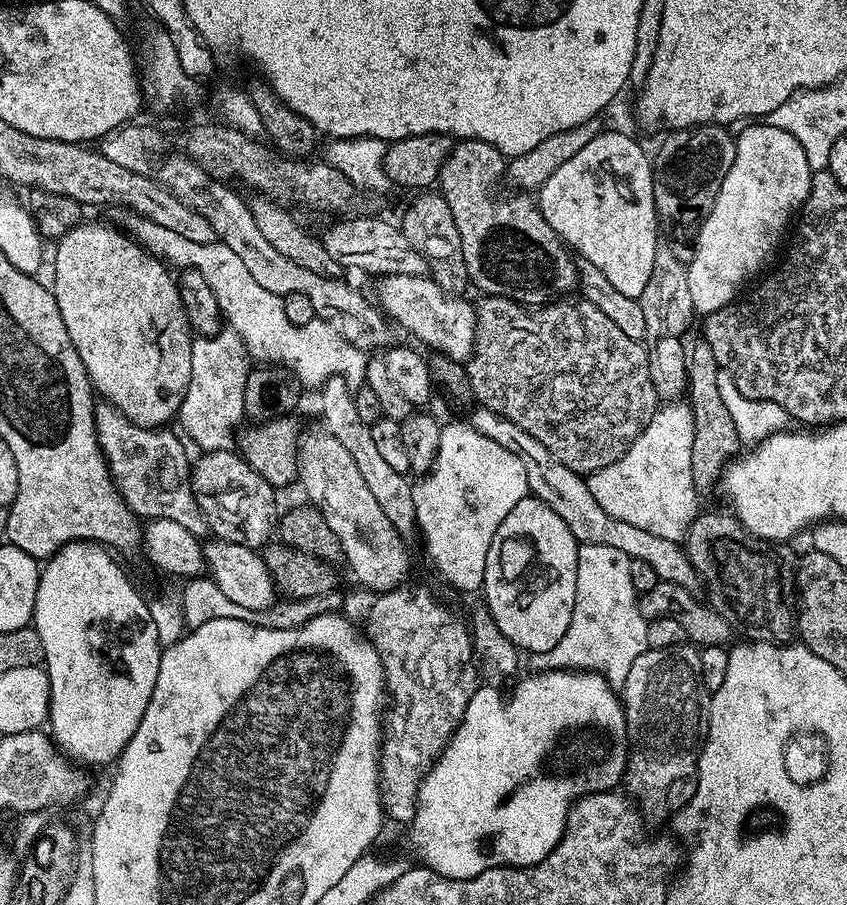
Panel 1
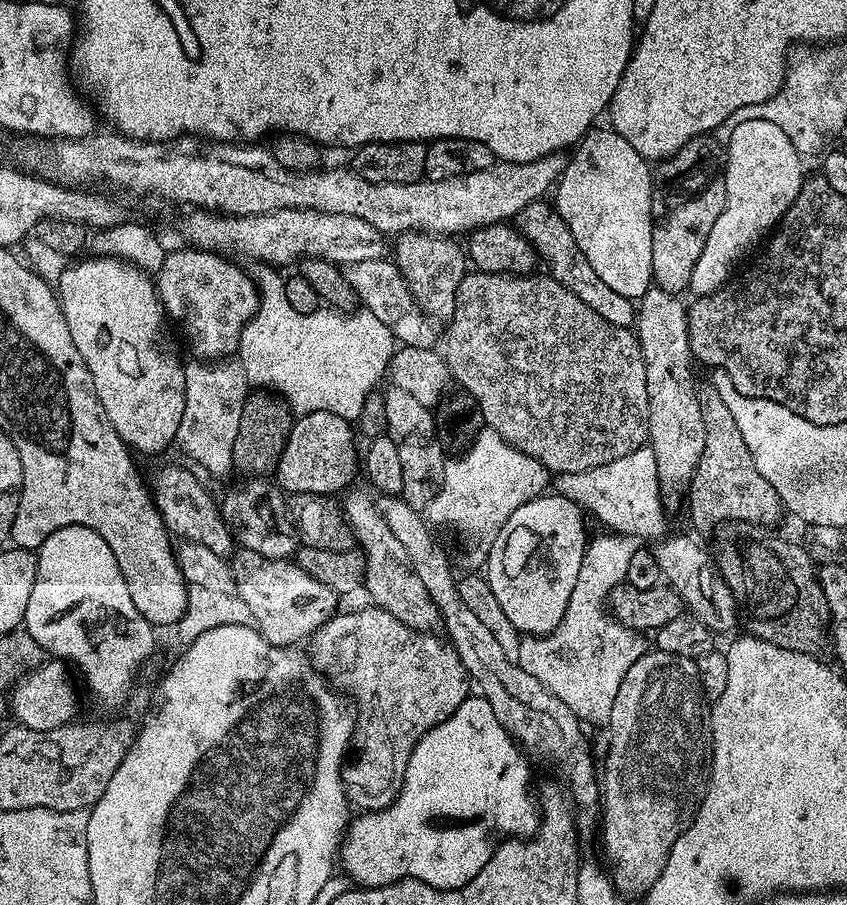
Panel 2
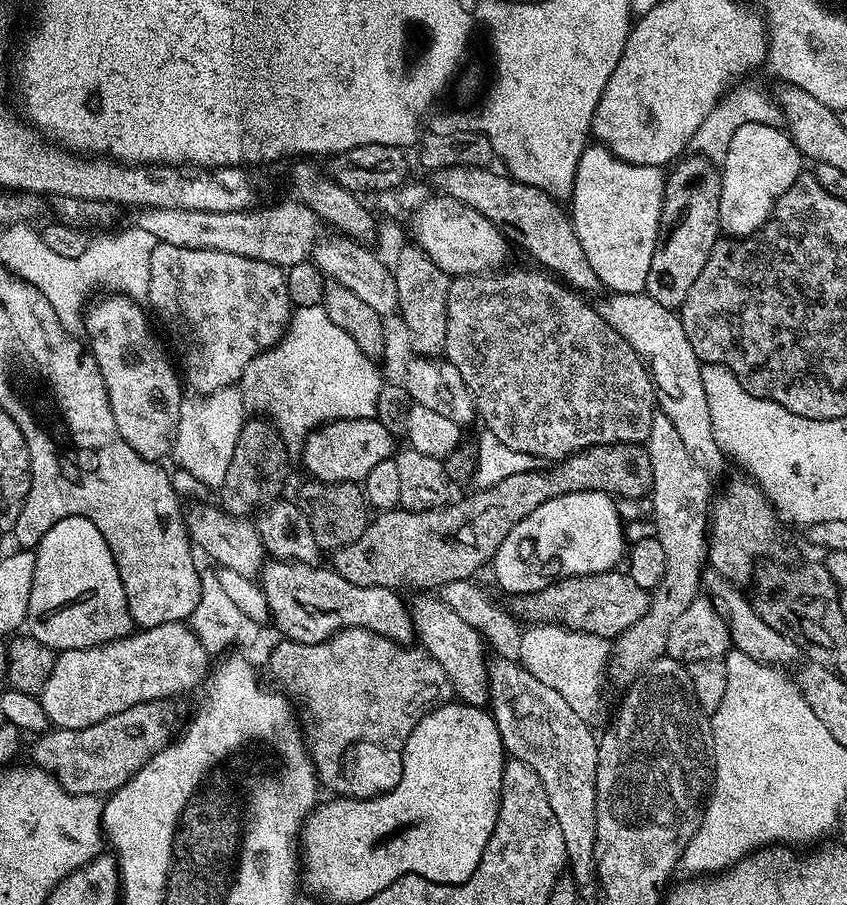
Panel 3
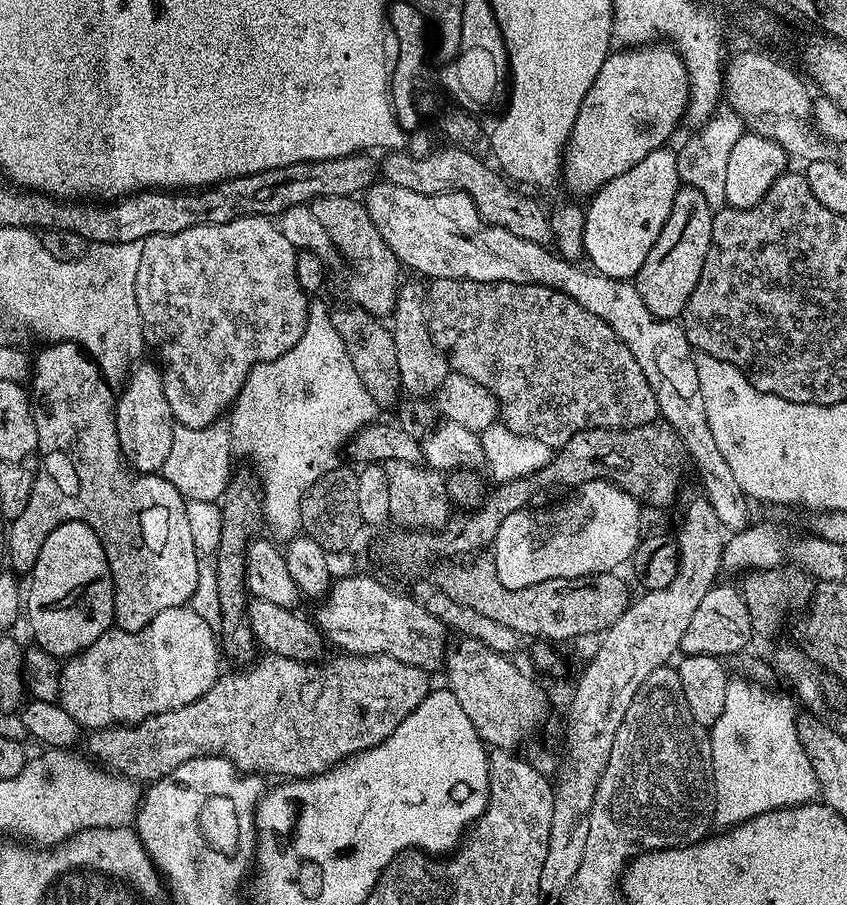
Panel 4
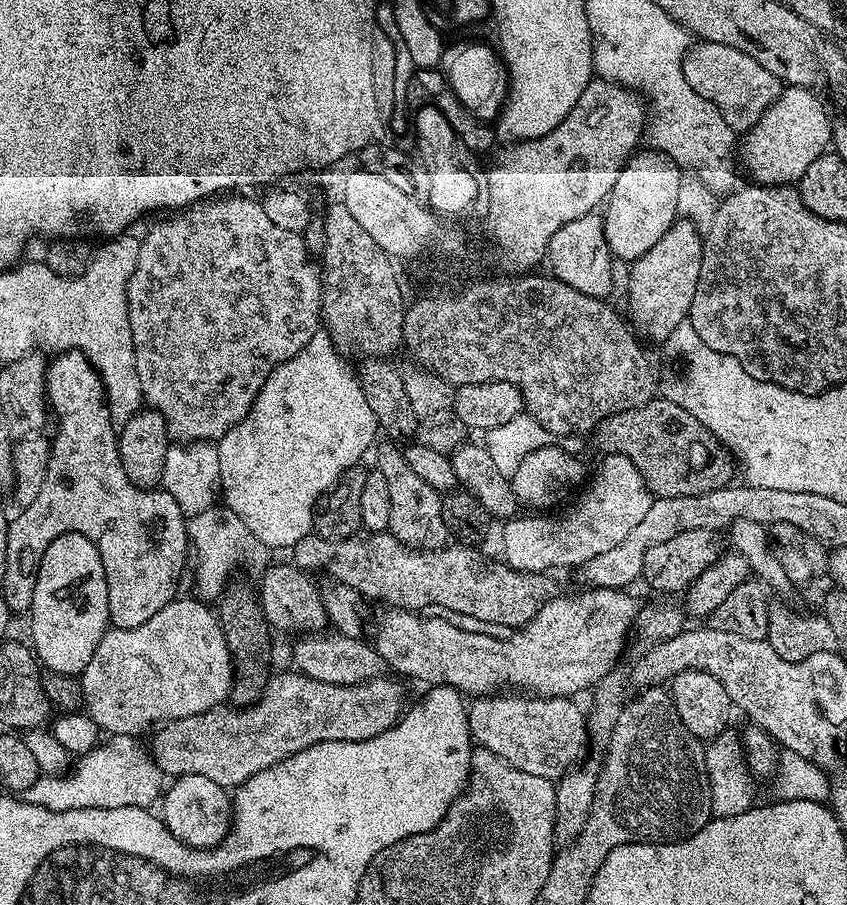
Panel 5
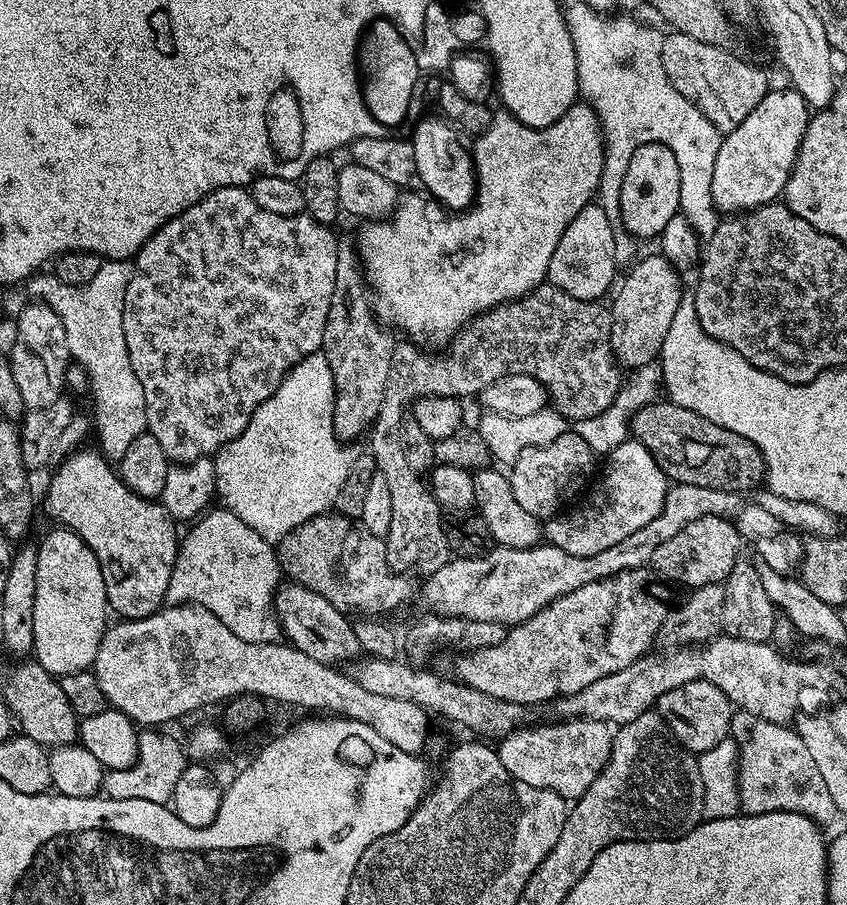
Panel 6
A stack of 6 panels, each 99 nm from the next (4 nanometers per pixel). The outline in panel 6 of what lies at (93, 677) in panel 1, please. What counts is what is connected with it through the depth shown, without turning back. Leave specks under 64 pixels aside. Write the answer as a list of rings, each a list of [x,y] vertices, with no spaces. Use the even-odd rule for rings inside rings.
[[[63,526],[53,527],[53,532],[38,540],[38,590],[34,594],[34,642],[32,652],[36,663],[57,678],[75,672],[89,671],[95,665],[98,646],[109,623],[110,609],[104,567],[98,562],[94,550],[86,546],[77,532]]]

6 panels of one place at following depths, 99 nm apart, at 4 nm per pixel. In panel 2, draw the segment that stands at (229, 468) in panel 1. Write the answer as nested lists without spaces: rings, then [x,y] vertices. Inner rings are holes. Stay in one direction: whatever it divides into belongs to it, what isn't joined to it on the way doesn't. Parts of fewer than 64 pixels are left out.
[[[248,478],[237,488],[232,488],[219,501],[220,515],[232,531],[233,541],[254,554],[262,554],[271,560],[286,560],[298,547],[296,526],[285,493],[275,483],[264,478]]]

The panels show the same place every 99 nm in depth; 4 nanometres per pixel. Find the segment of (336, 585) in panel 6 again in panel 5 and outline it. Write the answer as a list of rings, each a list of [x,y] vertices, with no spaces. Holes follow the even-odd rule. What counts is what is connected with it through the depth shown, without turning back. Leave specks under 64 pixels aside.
[[[365,531],[363,534],[357,534],[355,536],[347,536],[344,540],[327,540],[324,536],[310,535],[306,538],[302,538],[302,542],[298,542],[294,549],[294,563],[296,567],[307,570],[309,573],[317,574],[316,572],[324,572],[320,574],[327,574],[333,580],[340,580],[346,586],[350,586],[354,590],[358,590],[360,595],[367,598],[369,601],[381,600],[384,606],[388,608],[399,608],[401,612],[420,612],[426,606],[446,606],[449,610],[458,611],[459,614],[466,614],[472,618],[481,619],[482,622],[497,623],[498,626],[510,627],[513,630],[517,628],[523,628],[526,622],[530,622],[530,618],[534,618],[534,614],[538,614],[538,610],[542,610],[542,606],[548,600],[551,600],[553,596],[557,595],[558,588],[551,579],[553,578],[548,574],[541,574],[538,572],[516,572],[510,567],[505,566],[503,563],[497,562],[497,564],[487,564],[482,557],[475,551],[477,550],[472,546],[456,546],[460,548],[452,548],[453,546],[445,546],[436,549],[435,552],[421,552],[419,550],[413,550],[407,548],[403,542],[399,540],[397,536],[392,535],[391,532],[370,532]]]

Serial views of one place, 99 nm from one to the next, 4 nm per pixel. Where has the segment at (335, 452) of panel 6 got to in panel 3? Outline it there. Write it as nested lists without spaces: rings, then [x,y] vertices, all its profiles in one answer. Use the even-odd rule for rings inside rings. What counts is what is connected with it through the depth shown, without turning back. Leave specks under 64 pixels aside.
[[[323,306],[297,307],[284,330],[284,337],[273,348],[268,348],[248,363],[238,382],[238,389],[249,413],[275,424],[285,444],[300,446],[315,428],[330,420],[375,416],[382,385],[376,364],[373,357],[358,350],[358,342],[354,342],[342,326],[334,326],[334,322],[330,322],[330,314],[326,314]]]

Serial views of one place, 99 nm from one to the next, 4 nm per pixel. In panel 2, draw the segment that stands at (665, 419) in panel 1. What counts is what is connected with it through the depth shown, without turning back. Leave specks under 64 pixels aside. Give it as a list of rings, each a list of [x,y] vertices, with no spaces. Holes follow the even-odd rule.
[[[651,447],[634,450],[626,454],[626,458],[614,458],[614,462],[606,462],[606,466],[559,473],[555,477],[554,488],[559,495],[579,504],[585,513],[593,512],[608,527],[605,529],[621,536],[660,538],[669,531],[668,520],[664,517],[665,497],[662,495],[658,466]]]

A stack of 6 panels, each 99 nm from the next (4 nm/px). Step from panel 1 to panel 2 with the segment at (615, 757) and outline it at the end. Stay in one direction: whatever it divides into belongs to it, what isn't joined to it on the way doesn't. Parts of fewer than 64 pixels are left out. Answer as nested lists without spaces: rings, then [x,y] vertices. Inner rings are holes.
[[[469,694],[462,702],[462,706],[458,706],[458,710],[454,710],[454,714],[450,714],[450,718],[446,718],[446,722],[431,728],[420,739],[418,746],[414,746],[404,775],[404,785],[396,801],[380,812],[364,812],[360,814],[357,820],[355,817],[349,823],[338,853],[339,867],[340,864],[344,867],[343,875],[353,885],[361,888],[381,888],[399,880],[421,880],[435,888],[461,888],[466,886],[480,873],[482,866],[486,866],[486,862],[490,862],[492,850],[501,840],[531,838],[536,835],[536,830],[540,827],[541,822],[538,804],[534,799],[534,788],[531,788],[532,772],[528,769],[528,763],[530,763],[529,757],[525,755],[520,745],[504,729],[502,722],[498,722],[498,718],[494,718],[494,710],[490,710],[490,702],[486,702],[486,698],[482,695]]]

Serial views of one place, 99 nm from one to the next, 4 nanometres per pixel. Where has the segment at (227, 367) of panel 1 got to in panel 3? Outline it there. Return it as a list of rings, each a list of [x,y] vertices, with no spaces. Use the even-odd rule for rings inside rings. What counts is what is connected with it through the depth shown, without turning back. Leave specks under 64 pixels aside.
[[[237,387],[212,391],[208,395],[194,394],[180,404],[178,430],[172,444],[171,459],[191,479],[200,481],[207,489],[218,490],[225,481],[238,434],[246,419],[246,409]]]

